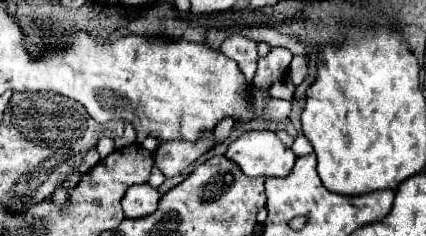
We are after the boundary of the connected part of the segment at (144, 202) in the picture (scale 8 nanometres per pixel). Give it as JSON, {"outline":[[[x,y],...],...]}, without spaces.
{"outline":[[[149,183],[143,185],[133,185],[129,187],[129,191],[125,193],[121,207],[123,207],[123,215],[127,219],[141,219],[147,217],[149,213],[153,213],[157,209],[159,203],[159,191],[153,189]]]}

